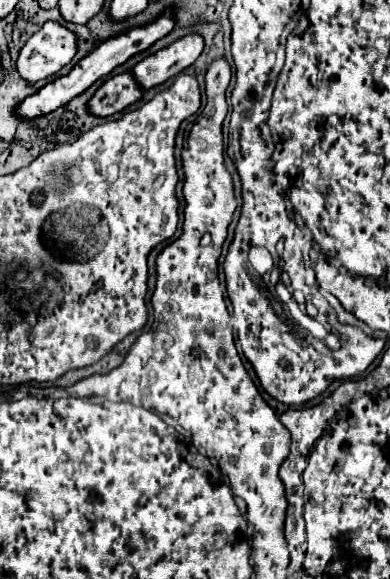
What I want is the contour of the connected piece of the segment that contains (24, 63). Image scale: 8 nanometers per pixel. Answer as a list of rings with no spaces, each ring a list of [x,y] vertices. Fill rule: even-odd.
[[[46,21],[20,49],[16,69],[24,81],[36,83],[56,75],[74,55],[76,35],[60,23]]]

